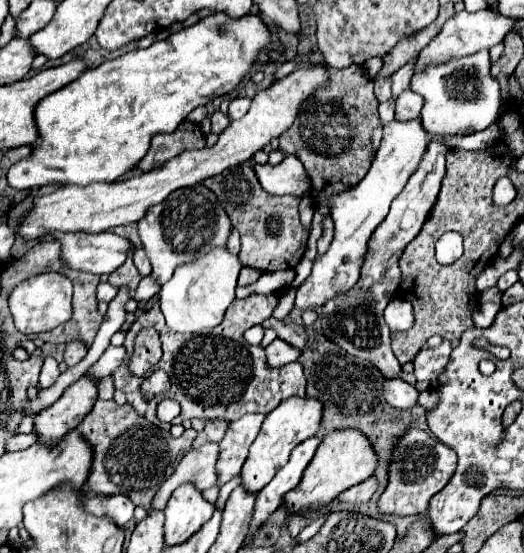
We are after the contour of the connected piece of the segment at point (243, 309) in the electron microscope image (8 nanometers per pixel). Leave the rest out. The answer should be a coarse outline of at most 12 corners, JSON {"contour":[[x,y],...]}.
{"contour":[[282,291],[236,299],[208,331],[174,333],[154,303],[156,327],[186,419],[268,415],[304,397],[300,363],[266,365],[244,331]]}

